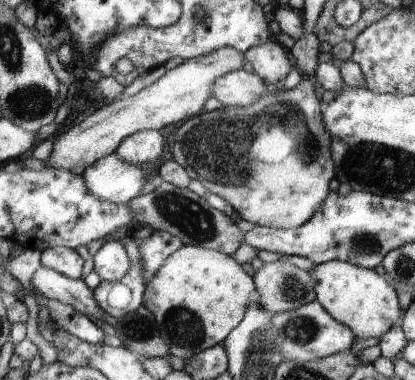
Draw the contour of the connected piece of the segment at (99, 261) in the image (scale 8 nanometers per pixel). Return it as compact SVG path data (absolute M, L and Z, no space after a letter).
M112 239L91 256L94 270L102 281L118 282L130 269L131 259L120 241Z

